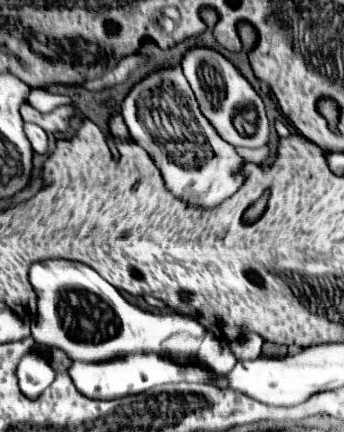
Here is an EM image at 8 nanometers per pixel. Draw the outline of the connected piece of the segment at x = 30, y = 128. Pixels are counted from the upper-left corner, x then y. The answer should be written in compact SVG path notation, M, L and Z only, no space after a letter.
M24 123L24 129L35 153L47 153L47 133L33 123Z

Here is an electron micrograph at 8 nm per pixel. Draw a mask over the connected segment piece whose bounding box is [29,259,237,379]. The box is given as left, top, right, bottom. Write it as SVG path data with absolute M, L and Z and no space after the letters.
M49 259L43 263L35 263L29 271L29 281L39 297L37 319L31 327L31 335L39 345L51 345L63 349L75 361L105 361L129 353L159 353L163 357L175 357L175 361L199 361L199 365L207 365L213 373L223 379L235 367L237 359L229 351L227 343L221 337L211 335L203 325L199 325L193 317L183 317L179 313L149 313L131 305L111 283L107 283L99 273L91 267L79 265L67 259Z

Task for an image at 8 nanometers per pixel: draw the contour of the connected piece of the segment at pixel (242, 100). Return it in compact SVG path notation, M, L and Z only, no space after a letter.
M195 45L183 55L183 73L201 105L203 115L211 121L217 133L235 147L263 147L269 141L269 119L261 95L251 87L245 75L217 49Z

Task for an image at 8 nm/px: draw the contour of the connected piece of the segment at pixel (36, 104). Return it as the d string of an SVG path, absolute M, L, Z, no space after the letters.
M32 89L28 97L28 103L40 113L48 113L62 105L73 105L73 100L64 95L53 94L46 89Z

